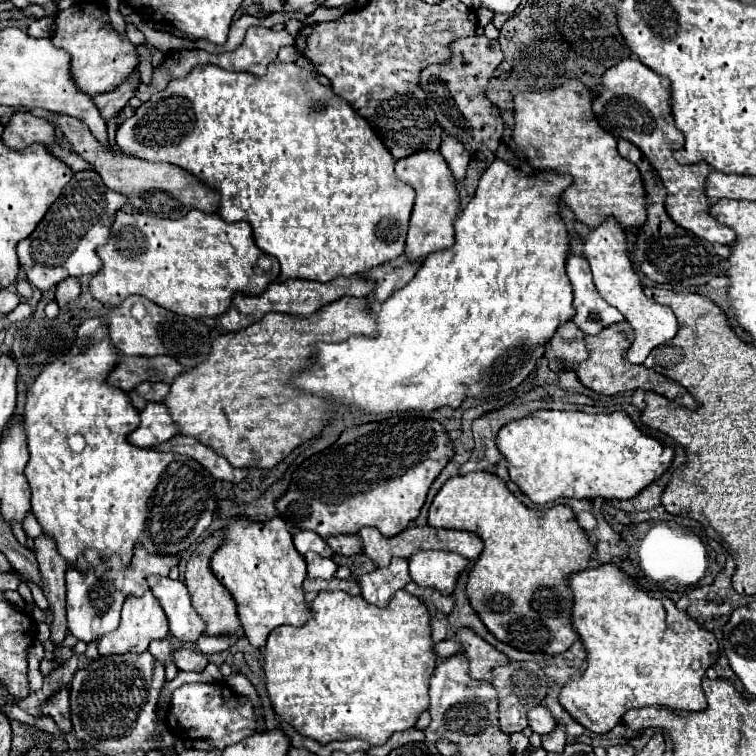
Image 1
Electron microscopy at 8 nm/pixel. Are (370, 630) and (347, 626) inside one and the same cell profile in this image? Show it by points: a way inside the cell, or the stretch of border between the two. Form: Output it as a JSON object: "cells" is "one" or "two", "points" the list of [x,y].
{"cells":"one","points":[[356,634]]}

